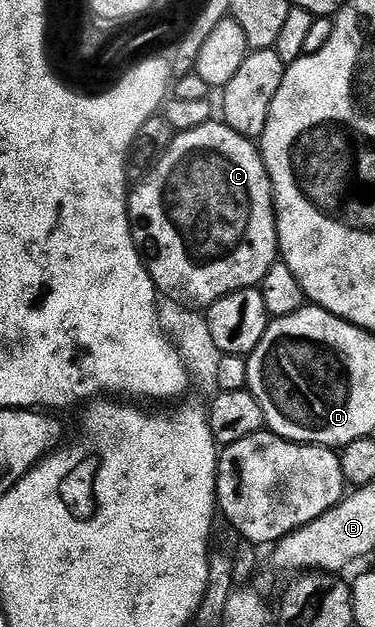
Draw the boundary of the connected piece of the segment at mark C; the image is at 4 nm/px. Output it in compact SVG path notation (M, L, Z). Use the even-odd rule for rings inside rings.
M209 121L201 127L179 132L176 140L170 145L166 157L162 157L162 161L158 161L155 169L147 172L145 179L148 180L137 191L135 188L131 192L128 213L132 220L132 238L136 240L136 246L140 248L143 258L146 260L150 277L156 282L157 292L164 292L185 304L207 309L230 293L241 291L247 287L259 288L260 282L266 277L268 270L278 262L280 238L276 228L276 201L272 198L272 182L264 164L264 157L260 154L259 146L253 140L242 137L223 121Z

